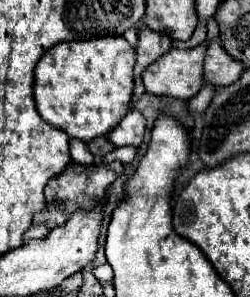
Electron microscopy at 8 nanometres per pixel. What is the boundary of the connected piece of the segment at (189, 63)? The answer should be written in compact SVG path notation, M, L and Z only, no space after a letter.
M207 42L189 50L169 50L143 72L149 94L193 98L203 88L203 58Z

